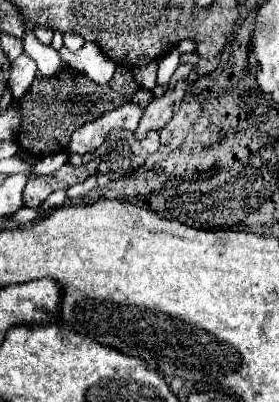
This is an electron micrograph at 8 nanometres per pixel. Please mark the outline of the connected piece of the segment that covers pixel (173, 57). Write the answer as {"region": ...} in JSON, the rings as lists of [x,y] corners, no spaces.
{"region":[[[172,48],[160,62],[158,62],[158,84],[168,84],[168,80],[170,80],[170,76],[174,74],[174,70],[178,68],[178,64],[180,64],[180,52],[176,50],[176,48]]]}

